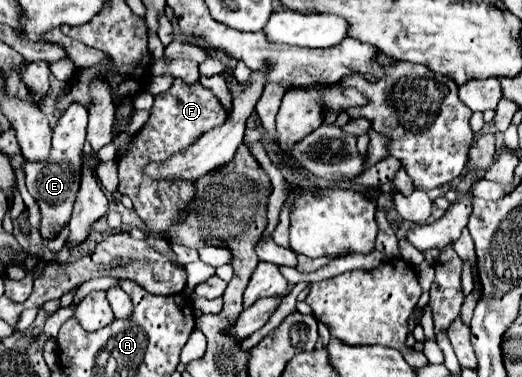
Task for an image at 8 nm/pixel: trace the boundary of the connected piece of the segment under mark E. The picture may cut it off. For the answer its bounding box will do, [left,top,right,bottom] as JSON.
[25,104,87,238]

